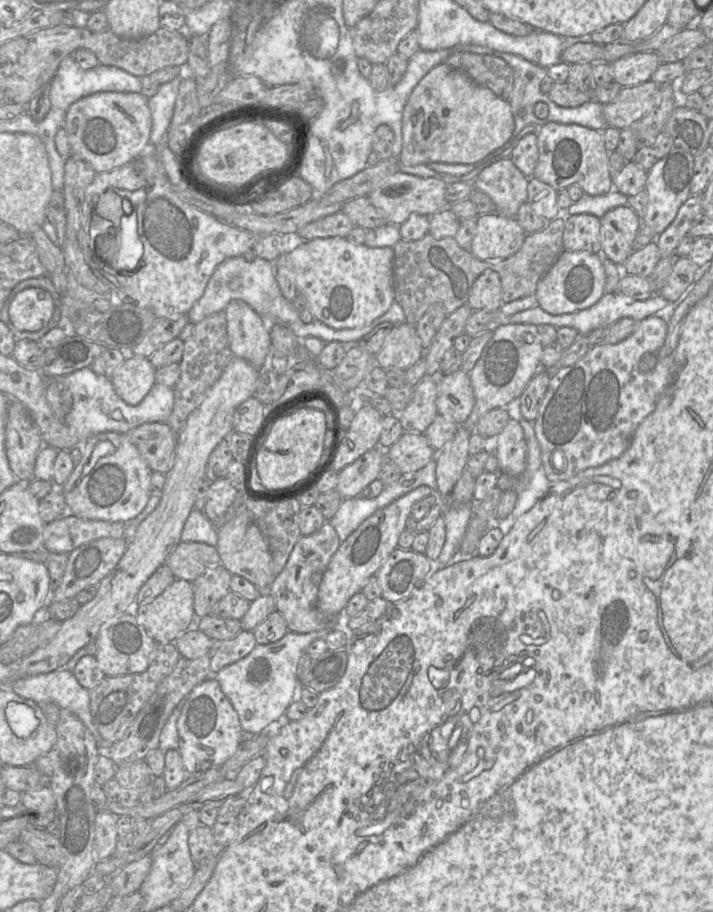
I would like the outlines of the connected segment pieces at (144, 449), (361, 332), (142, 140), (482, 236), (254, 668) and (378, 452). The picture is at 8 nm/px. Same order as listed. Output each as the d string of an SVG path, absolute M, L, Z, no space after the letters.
M145 423L126 434L152 471L166 474L172 469L178 433L167 423Z
M243 256L228 258L217 266L204 294L188 312L190 323L196 324L215 312L225 311L227 305L233 300L242 300L247 303L265 319L266 323L267 320L273 320L273 323L282 323L288 326L299 338L313 336L325 342L356 342L381 323L389 322L393 325L406 323L405 312L396 301L385 314L376 318L370 324L359 328L336 329L319 320L304 323L295 311L292 302L285 299L281 294L275 278L274 263L258 257L253 261L247 261Z
M99 92L86 96L69 107L64 130L72 157L79 157L97 174L110 172L140 157L150 147L152 118L148 99L133 92Z
M478 215L469 251L481 260L508 258L521 248L526 235L515 217Z
M331 629L305 634L288 631L280 640L257 644L244 658L230 664L217 674L211 673L238 714L242 730L260 734L272 722L279 722L293 702L294 690L299 679L297 664L307 647L317 639L324 639Z
M376 447L338 473L338 484L335 491L343 499L360 496L361 492L377 479L386 459L385 450Z

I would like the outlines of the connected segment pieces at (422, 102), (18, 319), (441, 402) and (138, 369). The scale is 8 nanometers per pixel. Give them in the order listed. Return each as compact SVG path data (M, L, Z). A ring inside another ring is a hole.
M442 63L433 67L419 81L404 106L400 162L404 165L431 162L475 163L511 140L513 130L514 119L507 100L477 84L466 73Z
M27 288L19 292L9 306L9 318L20 331L35 332L44 328L54 313L51 294L42 288Z
M461 369L438 377L436 407L439 415L462 424L475 404L469 374Z
M128 356L110 378L116 394L128 405L138 405L155 383L156 368L149 359Z

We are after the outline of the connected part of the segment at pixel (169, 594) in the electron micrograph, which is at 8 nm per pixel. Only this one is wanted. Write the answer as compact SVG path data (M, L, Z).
M176 579L152 602L141 605L136 604L132 610L125 613L134 612L137 622L145 628L157 644L171 643L195 624L193 599L192 583Z

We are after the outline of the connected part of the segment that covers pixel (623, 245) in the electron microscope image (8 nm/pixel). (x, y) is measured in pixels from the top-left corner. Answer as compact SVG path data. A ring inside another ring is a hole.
M618 206L600 218L601 254L621 266L633 251L633 242L642 225L629 207Z

